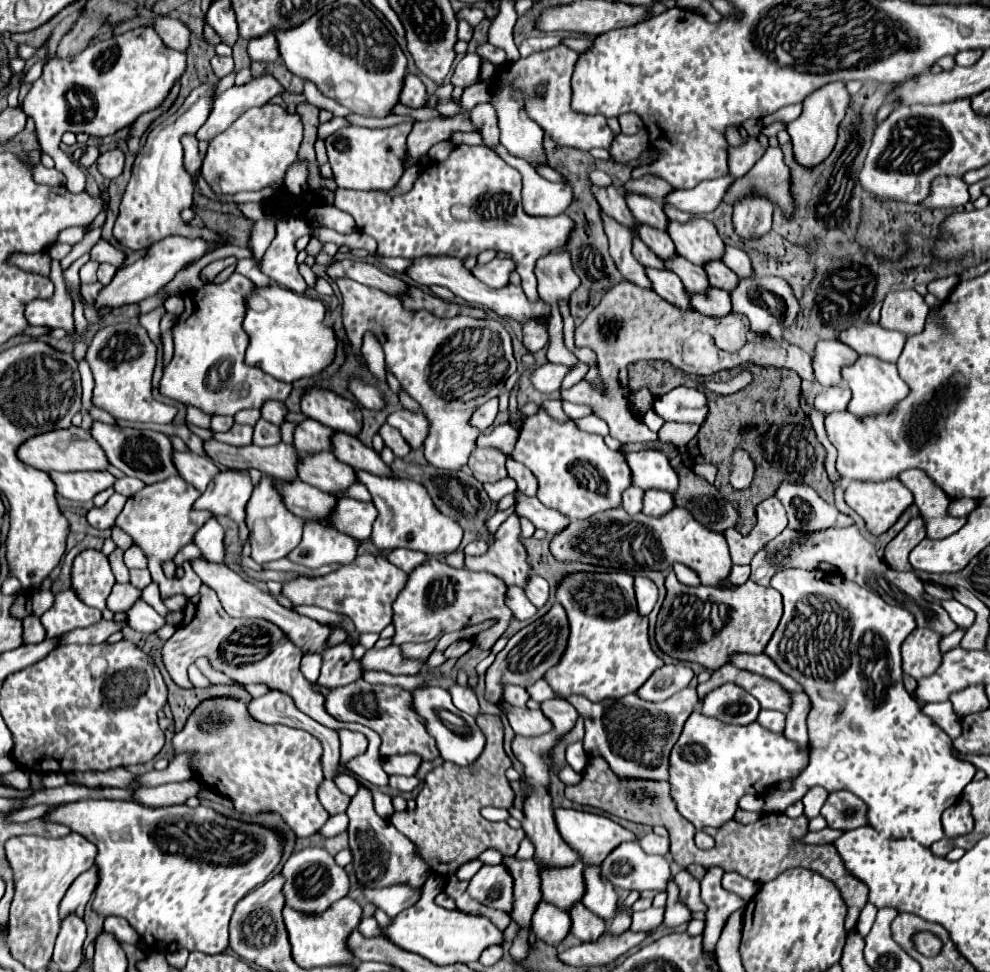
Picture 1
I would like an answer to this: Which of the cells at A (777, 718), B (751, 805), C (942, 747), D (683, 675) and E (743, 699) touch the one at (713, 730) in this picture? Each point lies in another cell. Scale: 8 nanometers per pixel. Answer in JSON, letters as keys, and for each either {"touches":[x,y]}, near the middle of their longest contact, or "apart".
{"A":{"touches":[767,728]},"B":{"touches":[749,794]},"C":{"touches":[805,767]},"D":"apart","E":{"touches":[723,722]}}

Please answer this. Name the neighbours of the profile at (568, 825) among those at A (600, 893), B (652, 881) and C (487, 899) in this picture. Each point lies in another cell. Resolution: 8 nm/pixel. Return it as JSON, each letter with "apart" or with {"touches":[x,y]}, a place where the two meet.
{"A":{"touches":[592,863]},"B":{"touches":[615,849]},"C":"apart"}

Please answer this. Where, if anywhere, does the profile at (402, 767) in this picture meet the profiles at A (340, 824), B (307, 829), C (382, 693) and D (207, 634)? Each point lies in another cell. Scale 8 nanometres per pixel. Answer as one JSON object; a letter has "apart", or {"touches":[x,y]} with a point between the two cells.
{"A":"apart","B":"apart","C":{"touches":[404,754]},"D":{"touches":[383,768]}}

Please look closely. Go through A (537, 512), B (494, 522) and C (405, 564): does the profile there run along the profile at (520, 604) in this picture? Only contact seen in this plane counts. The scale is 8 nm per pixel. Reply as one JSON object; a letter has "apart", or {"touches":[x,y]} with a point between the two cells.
{"A":"apart","B":"apart","C":"apart"}

